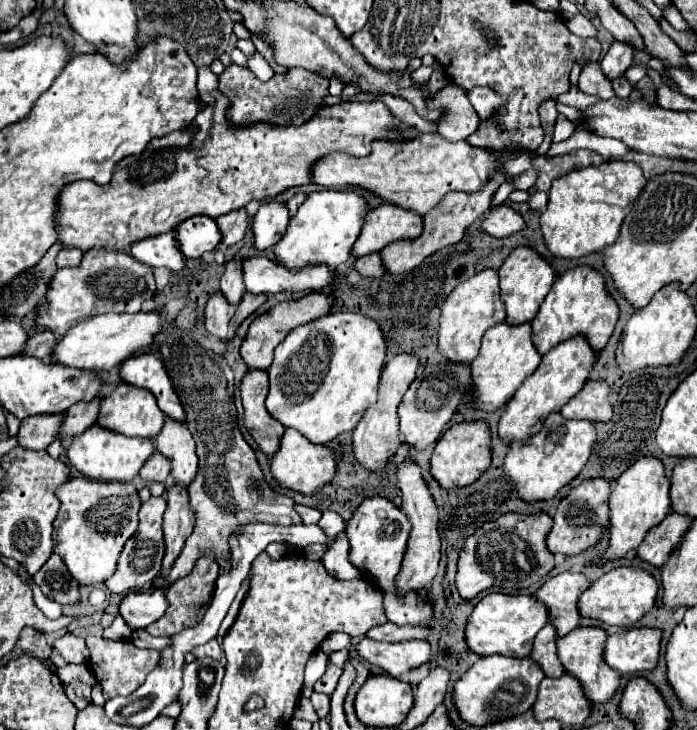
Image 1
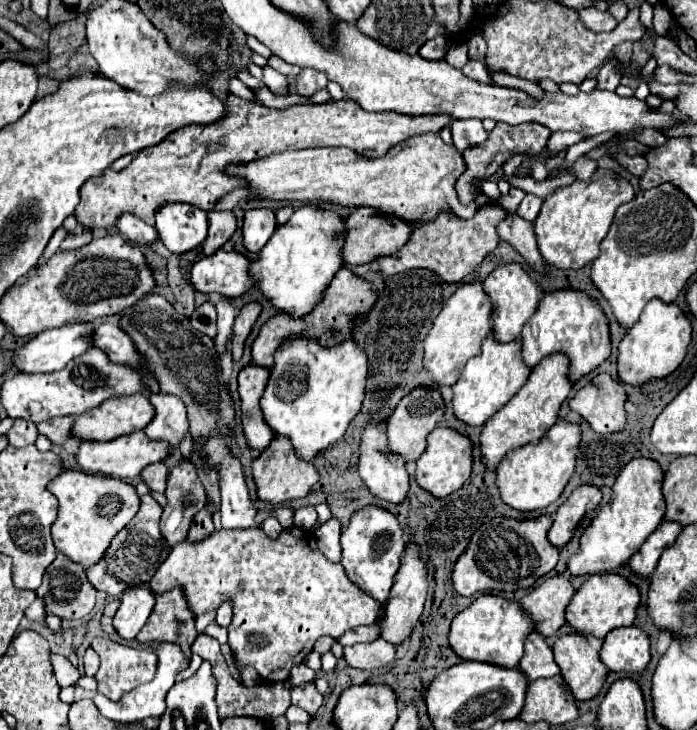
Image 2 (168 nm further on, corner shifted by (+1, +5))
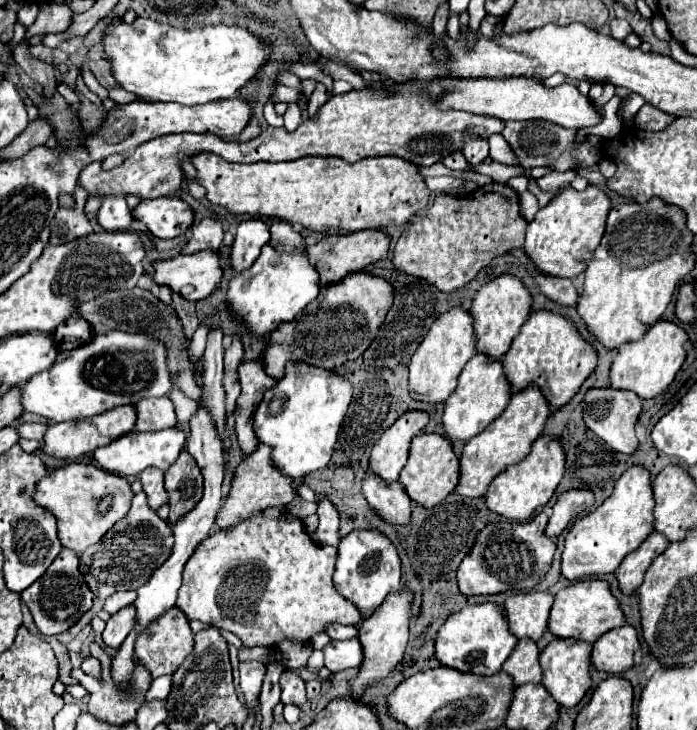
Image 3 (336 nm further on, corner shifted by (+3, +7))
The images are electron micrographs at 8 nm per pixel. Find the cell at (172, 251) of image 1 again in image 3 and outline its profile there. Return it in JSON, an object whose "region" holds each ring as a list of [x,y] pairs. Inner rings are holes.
{"region":[[[105,198],[99,212],[97,212],[97,220],[105,230],[129,230],[133,224],[133,216],[131,216],[131,208],[127,206],[125,198]]]}

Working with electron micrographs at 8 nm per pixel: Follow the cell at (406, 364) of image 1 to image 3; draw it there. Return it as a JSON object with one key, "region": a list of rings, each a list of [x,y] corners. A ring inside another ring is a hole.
{"region":[[[367,472],[363,478],[363,494],[371,508],[381,514],[389,524],[407,524],[411,516],[409,496],[399,480],[387,482],[377,474]]]}

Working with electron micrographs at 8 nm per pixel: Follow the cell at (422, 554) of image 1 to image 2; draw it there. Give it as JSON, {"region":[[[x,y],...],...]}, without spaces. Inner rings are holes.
{"region":[[[411,544],[405,550],[405,558],[401,562],[401,568],[399,568],[397,576],[395,576],[395,584],[393,584],[393,588],[389,592],[389,600],[383,606],[383,616],[379,620],[381,638],[401,646],[411,636],[411,632],[413,632],[413,628],[415,628],[415,624],[417,624],[417,620],[419,620],[419,616],[423,612],[423,604],[425,604],[425,598],[427,598],[427,586],[429,586],[427,584],[427,570],[425,570],[423,562],[419,560],[417,546]]]}

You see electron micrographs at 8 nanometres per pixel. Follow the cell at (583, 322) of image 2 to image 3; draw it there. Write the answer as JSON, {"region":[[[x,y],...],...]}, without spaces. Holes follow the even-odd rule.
{"region":[[[551,310],[531,312],[515,336],[509,352],[503,356],[505,374],[513,386],[511,392],[519,392],[529,384],[537,384],[553,412],[575,396],[595,366],[597,350],[587,340],[583,340],[577,324],[573,324],[573,320],[567,316],[557,316]]]}

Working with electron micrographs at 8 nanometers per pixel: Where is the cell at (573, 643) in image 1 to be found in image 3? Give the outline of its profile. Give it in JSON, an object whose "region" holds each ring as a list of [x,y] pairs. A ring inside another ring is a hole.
{"region":[[[555,638],[547,644],[547,648],[541,652],[539,662],[543,668],[543,686],[551,692],[551,696],[561,706],[575,706],[583,700],[587,690],[591,688],[591,650],[593,644],[587,644],[583,640],[571,640],[571,638]]]}

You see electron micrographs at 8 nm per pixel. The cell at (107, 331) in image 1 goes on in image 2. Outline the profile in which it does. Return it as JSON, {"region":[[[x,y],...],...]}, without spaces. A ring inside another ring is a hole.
{"region":[[[77,322],[77,324],[67,324],[63,328],[53,328],[37,334],[23,346],[13,350],[13,368],[25,374],[47,374],[61,370],[69,360],[81,356],[91,348],[91,326]]]}

